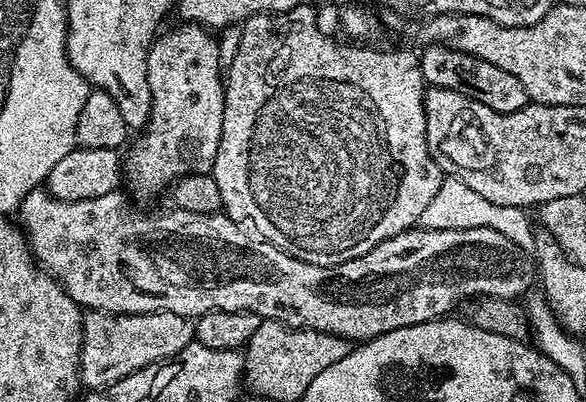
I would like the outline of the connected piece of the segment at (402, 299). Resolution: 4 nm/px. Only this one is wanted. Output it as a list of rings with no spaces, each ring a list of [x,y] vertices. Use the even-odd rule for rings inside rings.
[[[39,187],[33,192],[28,192],[21,199],[19,209],[20,227],[23,229],[32,248],[34,257],[49,275],[54,276],[64,286],[68,294],[77,304],[85,310],[96,310],[101,314],[132,314],[134,312],[170,312],[196,318],[213,312],[214,310],[235,310],[236,312],[258,312],[262,320],[277,320],[289,328],[310,328],[316,332],[330,332],[333,336],[342,336],[350,342],[364,342],[373,340],[379,334],[387,334],[391,330],[399,330],[403,326],[415,326],[423,322],[439,320],[450,315],[449,312],[460,300],[468,296],[473,298],[488,298],[491,300],[516,301],[520,292],[529,288],[529,272],[525,269],[525,260],[522,249],[518,248],[511,238],[499,234],[499,230],[490,228],[472,228],[471,230],[431,230],[414,226],[406,232],[395,234],[379,246],[375,246],[367,254],[359,258],[341,260],[337,264],[323,264],[312,259],[300,260],[292,251],[278,246],[271,240],[266,240],[260,235],[254,234],[250,229],[242,226],[230,216],[220,211],[211,214],[189,213],[181,208],[170,207],[170,212],[136,212],[129,208],[130,197],[124,191],[118,190],[111,194],[103,194],[99,198],[87,198],[86,200],[60,200],[55,198],[44,187]]]

